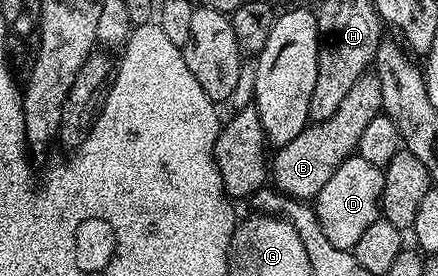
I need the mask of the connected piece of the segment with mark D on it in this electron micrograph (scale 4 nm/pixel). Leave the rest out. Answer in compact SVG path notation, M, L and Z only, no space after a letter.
M360 156L349 157L332 171L332 179L320 187L320 195L314 198L312 208L332 247L353 251L364 231L376 223L382 212L382 192L384 191L384 169L381 165L368 163Z

